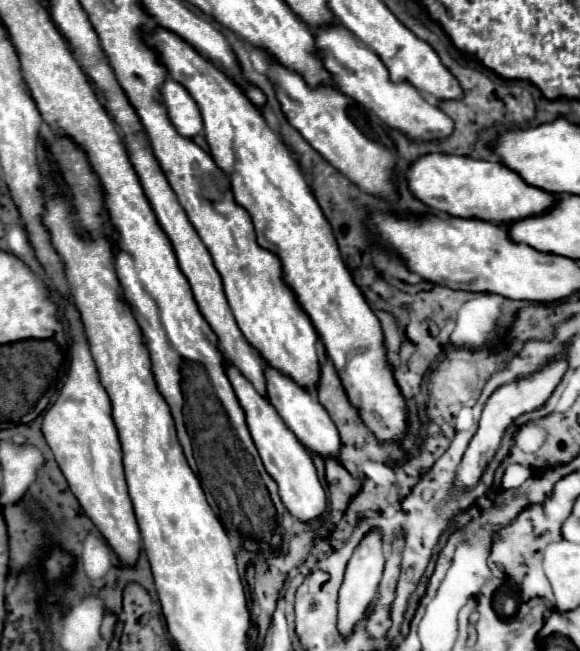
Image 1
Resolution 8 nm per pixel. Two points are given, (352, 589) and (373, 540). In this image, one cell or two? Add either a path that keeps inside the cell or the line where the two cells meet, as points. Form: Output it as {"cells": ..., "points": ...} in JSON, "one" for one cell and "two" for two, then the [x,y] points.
{"cells":"one","points":[[364,565]]}

